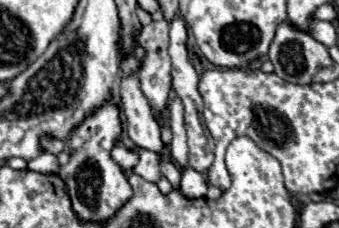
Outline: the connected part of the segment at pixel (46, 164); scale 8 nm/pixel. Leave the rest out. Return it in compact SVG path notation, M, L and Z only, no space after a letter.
M46 151L40 153L36 159L28 161L28 169L36 171L36 173L58 173L59 167L56 155L46 153Z

